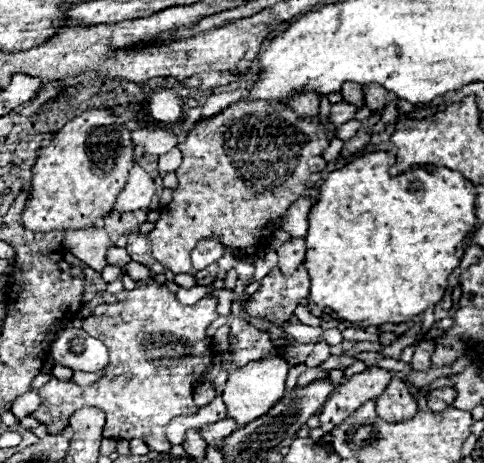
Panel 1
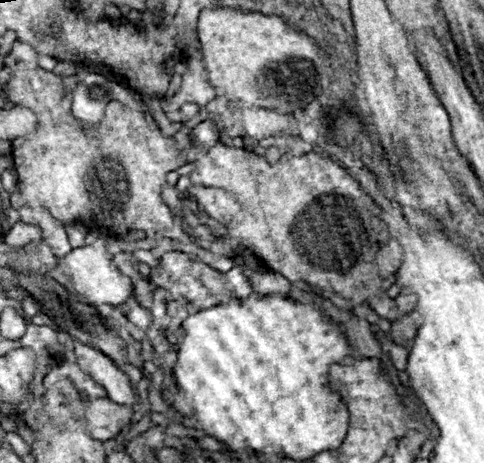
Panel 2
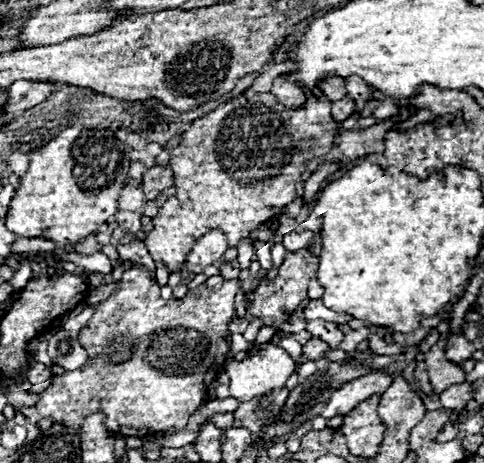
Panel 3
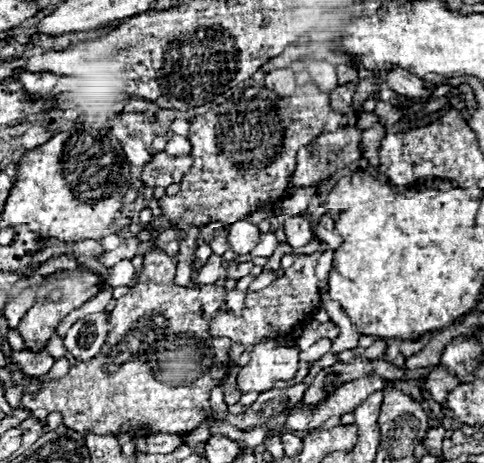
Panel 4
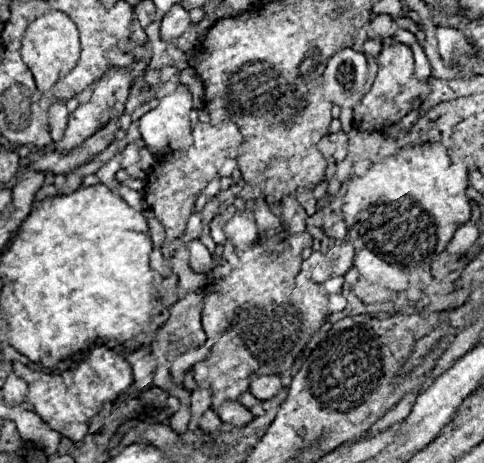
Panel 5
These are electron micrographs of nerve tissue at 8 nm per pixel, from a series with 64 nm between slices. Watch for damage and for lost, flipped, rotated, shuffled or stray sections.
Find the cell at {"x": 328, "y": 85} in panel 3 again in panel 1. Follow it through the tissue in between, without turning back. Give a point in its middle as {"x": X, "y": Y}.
{"x": 353, "y": 94}

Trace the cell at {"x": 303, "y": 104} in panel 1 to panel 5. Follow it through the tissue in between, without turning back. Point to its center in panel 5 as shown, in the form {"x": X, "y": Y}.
{"x": 264, "y": 387}

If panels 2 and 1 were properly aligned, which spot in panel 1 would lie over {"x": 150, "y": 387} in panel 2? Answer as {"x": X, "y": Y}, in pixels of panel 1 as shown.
{"x": 374, "y": 355}

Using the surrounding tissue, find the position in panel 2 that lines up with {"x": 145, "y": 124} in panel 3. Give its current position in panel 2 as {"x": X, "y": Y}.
{"x": 332, "y": 121}

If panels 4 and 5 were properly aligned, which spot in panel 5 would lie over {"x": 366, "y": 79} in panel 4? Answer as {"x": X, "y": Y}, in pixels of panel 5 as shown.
{"x": 187, "y": 422}

